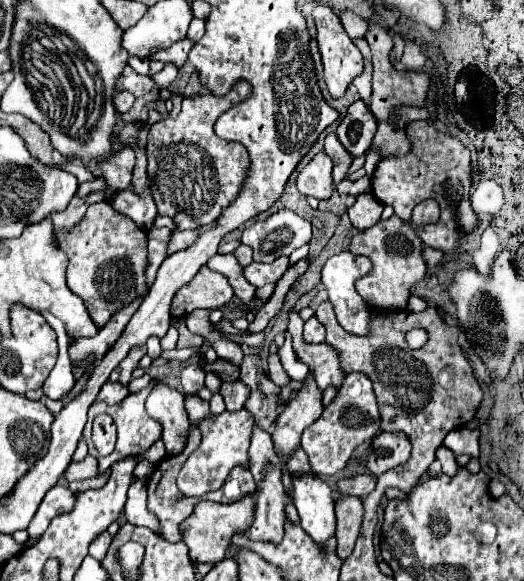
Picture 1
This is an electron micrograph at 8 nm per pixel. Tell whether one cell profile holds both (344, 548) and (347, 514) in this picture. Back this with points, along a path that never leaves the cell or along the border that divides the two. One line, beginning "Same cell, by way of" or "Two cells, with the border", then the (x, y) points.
Same cell, by way of (354, 531)

